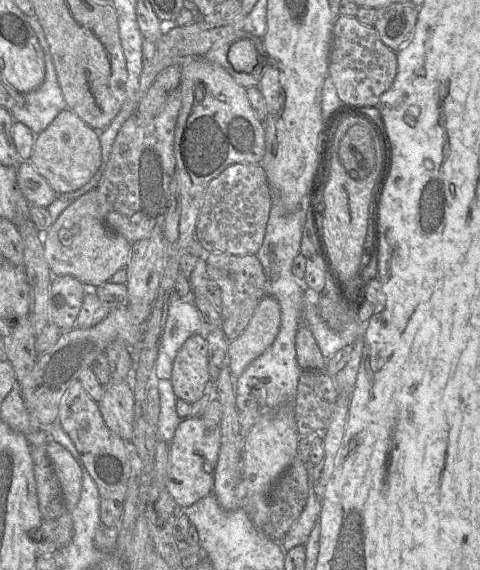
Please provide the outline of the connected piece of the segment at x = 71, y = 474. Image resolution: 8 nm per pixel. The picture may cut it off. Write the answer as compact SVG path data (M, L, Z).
M50 441L47 455L58 478L66 511L77 505L82 489L82 471L72 454L61 444Z

